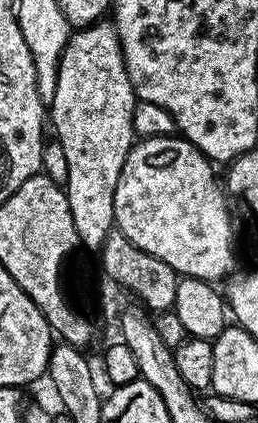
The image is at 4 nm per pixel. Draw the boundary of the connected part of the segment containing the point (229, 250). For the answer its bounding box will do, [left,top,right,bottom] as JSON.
[114,134,236,282]

